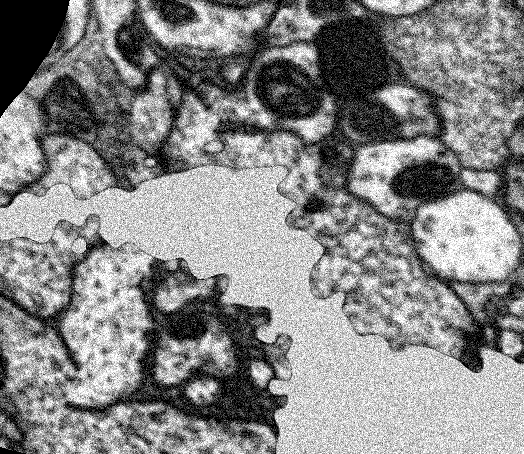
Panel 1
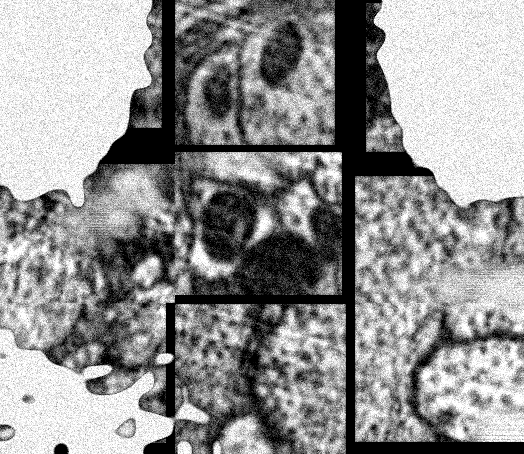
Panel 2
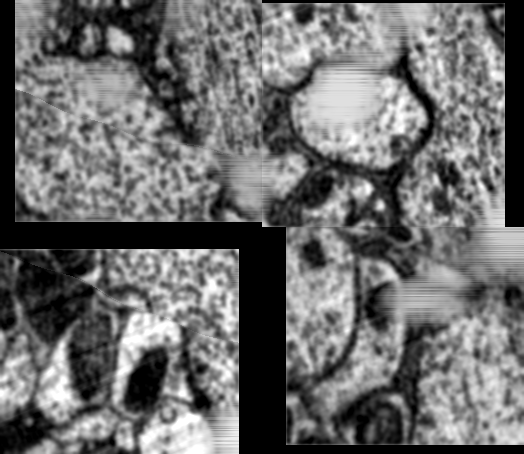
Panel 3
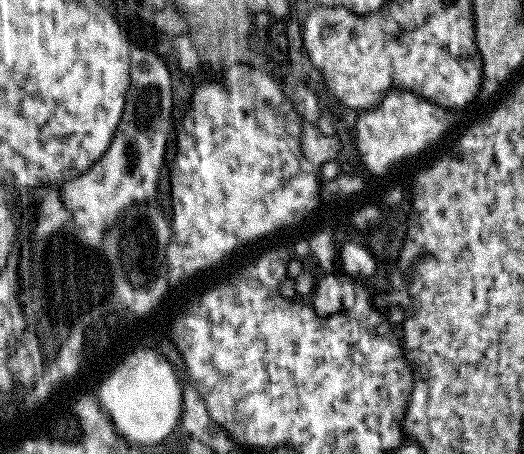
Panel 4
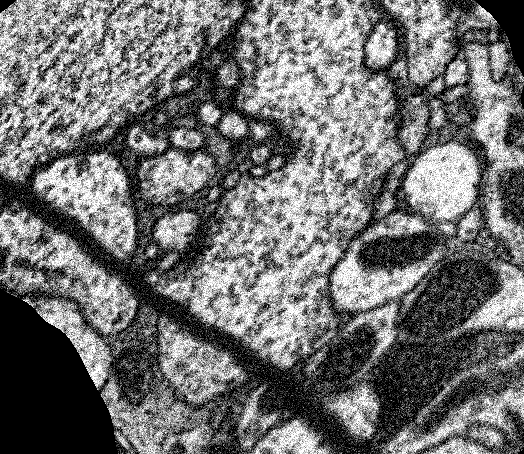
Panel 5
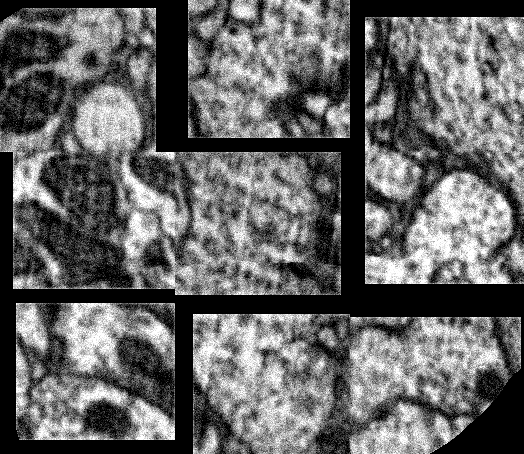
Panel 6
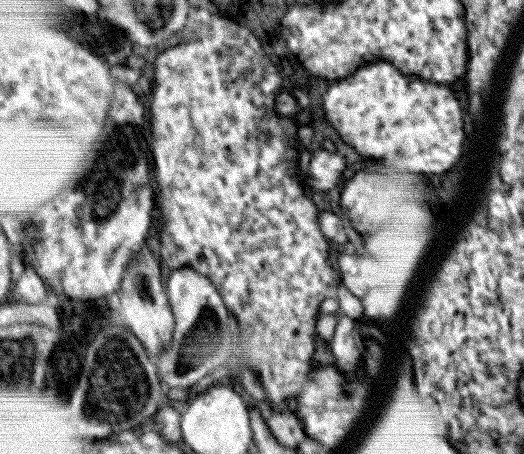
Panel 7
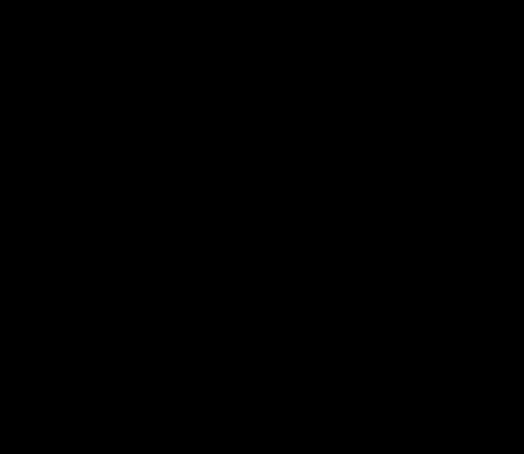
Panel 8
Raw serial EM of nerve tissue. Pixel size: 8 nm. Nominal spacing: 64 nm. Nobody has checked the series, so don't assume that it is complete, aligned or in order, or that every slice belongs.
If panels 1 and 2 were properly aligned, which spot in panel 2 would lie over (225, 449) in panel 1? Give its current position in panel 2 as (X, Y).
(66, 262)

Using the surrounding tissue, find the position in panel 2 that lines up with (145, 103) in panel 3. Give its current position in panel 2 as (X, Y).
(291, 322)

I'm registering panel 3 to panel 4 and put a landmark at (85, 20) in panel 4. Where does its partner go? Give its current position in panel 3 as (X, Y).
(309, 239)

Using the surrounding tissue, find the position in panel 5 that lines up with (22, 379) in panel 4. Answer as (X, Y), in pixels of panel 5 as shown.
(518, 342)

